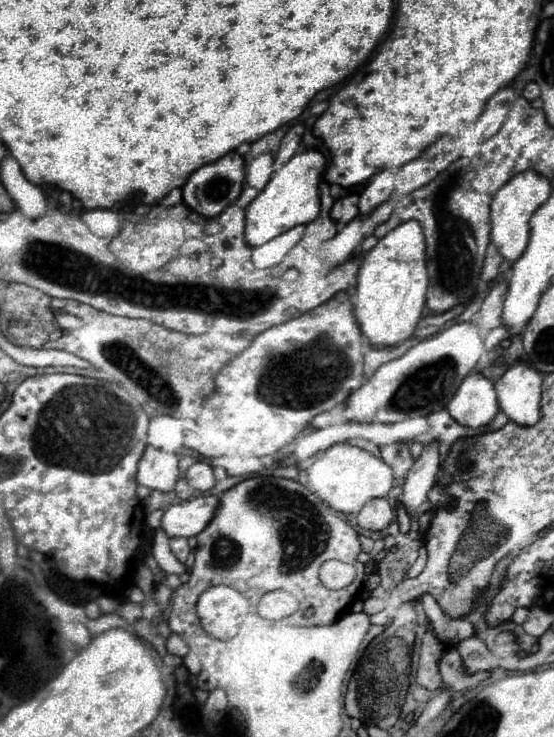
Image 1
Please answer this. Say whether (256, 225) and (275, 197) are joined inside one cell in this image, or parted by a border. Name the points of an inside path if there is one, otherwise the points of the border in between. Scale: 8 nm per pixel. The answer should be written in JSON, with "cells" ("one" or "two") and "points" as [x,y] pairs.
{"cells":"one","points":[[270,214]]}

